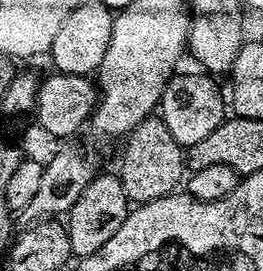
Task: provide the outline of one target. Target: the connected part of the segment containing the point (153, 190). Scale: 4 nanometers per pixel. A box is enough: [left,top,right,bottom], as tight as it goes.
[118,113,186,204]

